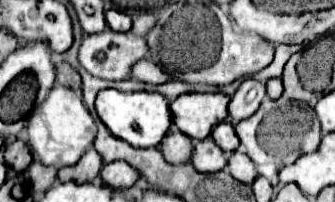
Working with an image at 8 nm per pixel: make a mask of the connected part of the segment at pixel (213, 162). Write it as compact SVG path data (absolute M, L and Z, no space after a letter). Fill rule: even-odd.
M206 137L204 141L196 143L194 155L192 155L192 163L196 165L196 169L204 171L204 173L212 173L212 171L222 171L228 165L228 153L224 153L212 137Z

